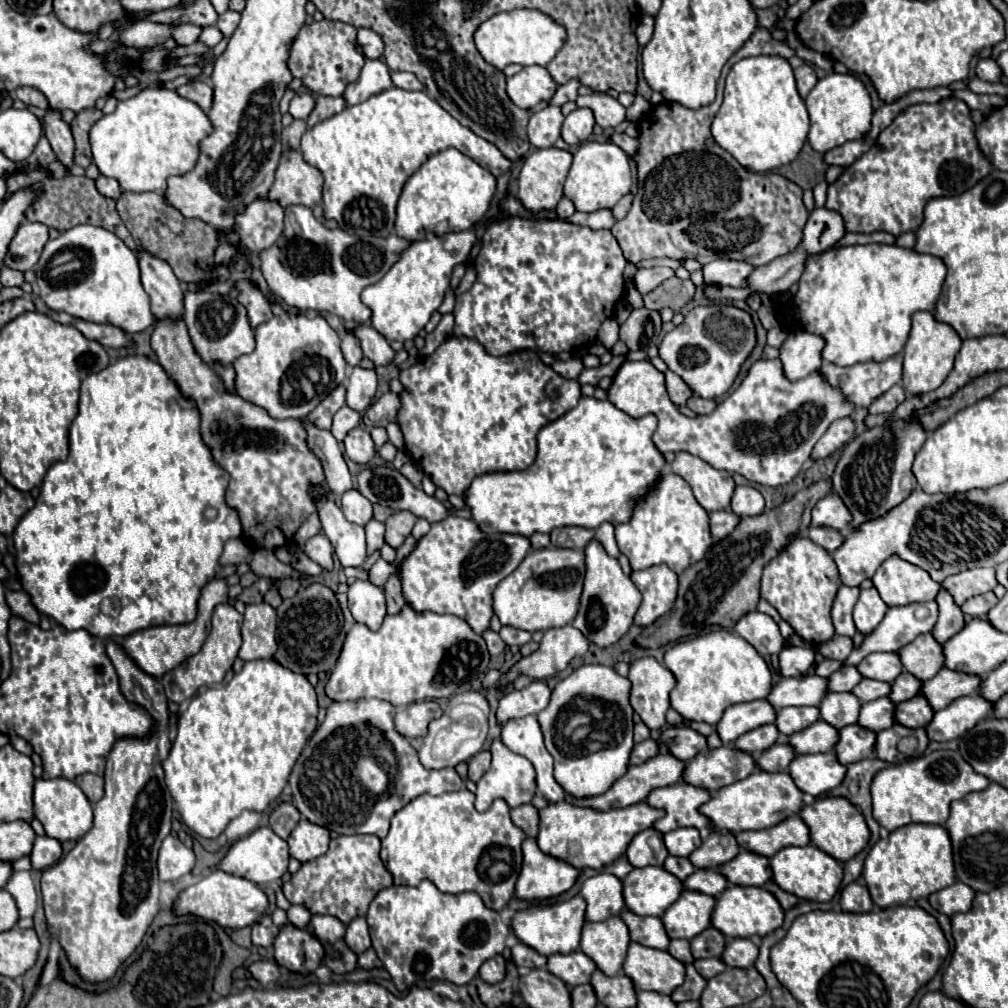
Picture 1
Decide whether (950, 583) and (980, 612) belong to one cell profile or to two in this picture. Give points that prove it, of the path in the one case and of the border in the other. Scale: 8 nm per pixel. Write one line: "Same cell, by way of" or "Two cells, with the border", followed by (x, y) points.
Two cells, with the border (961, 607), (962, 604), (966, 602), (966, 600), (969, 600), (974, 596), (979, 596), (980, 594), (985, 594), (986, 592), (994, 591)

